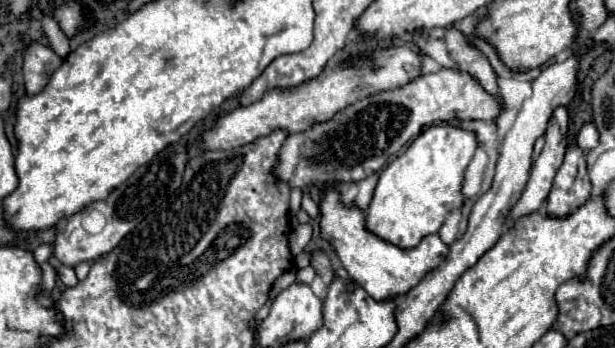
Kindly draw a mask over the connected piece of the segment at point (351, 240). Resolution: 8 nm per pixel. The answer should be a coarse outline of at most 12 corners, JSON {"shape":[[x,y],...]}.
{"shape":[[322,195],[322,235],[376,301],[404,297],[448,253],[438,235],[400,249],[364,213]]}

